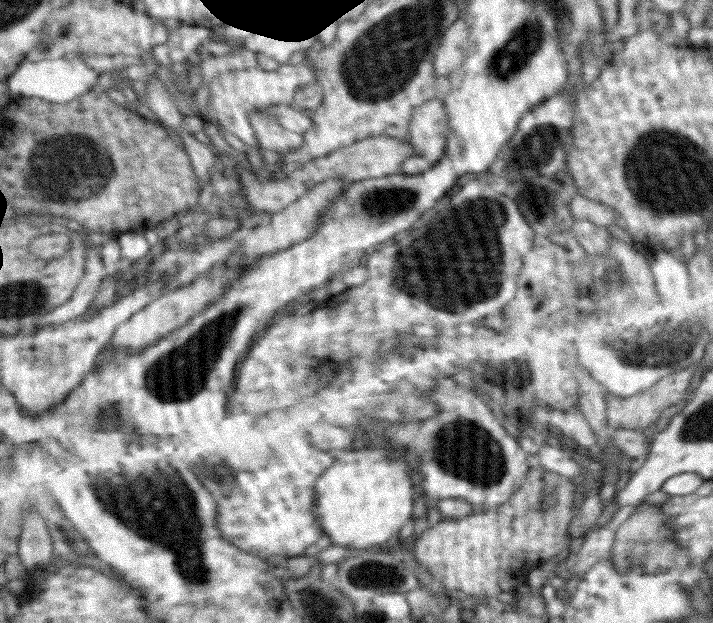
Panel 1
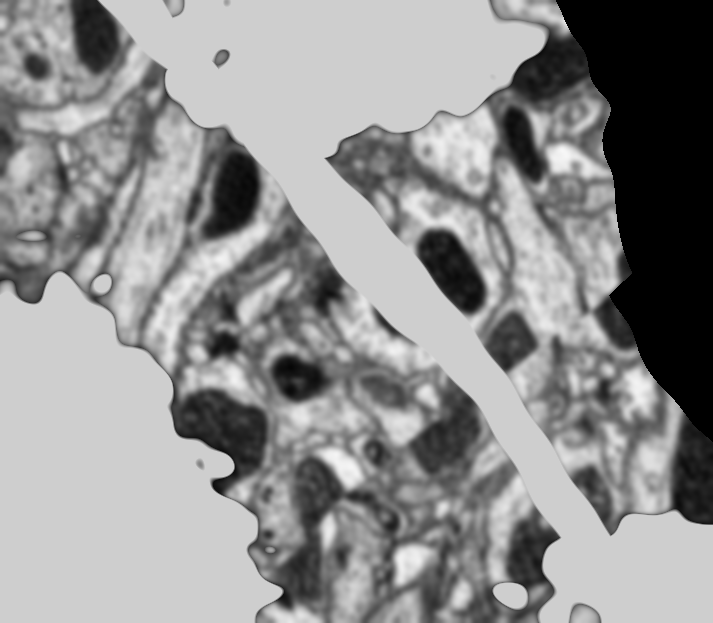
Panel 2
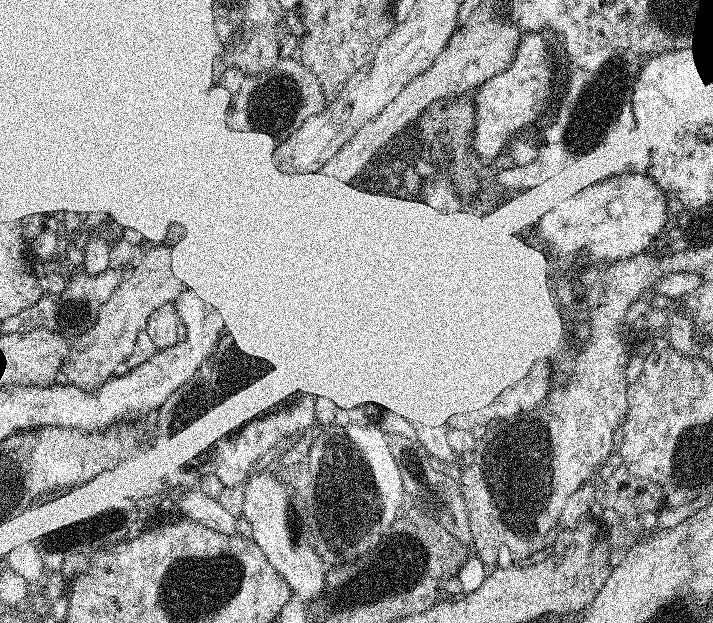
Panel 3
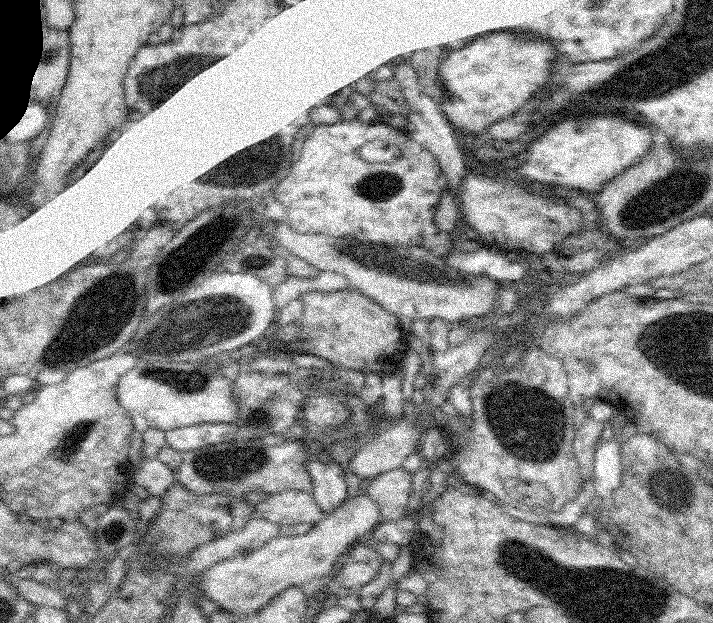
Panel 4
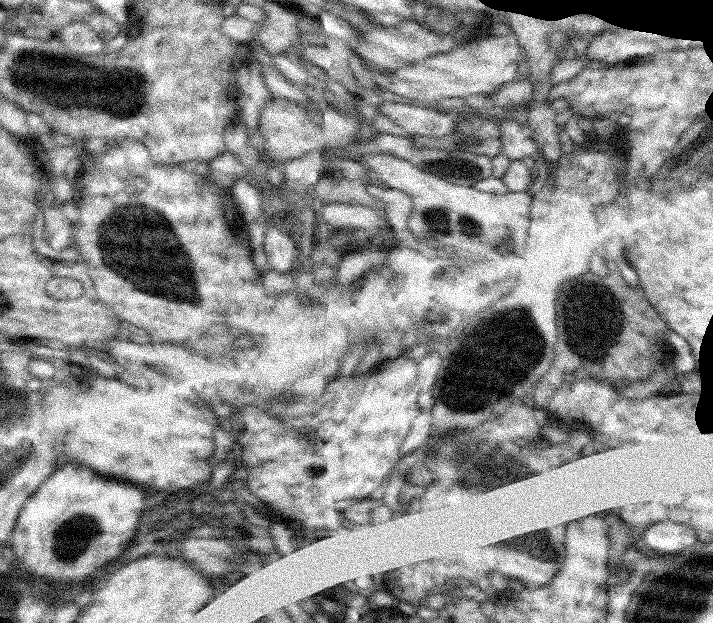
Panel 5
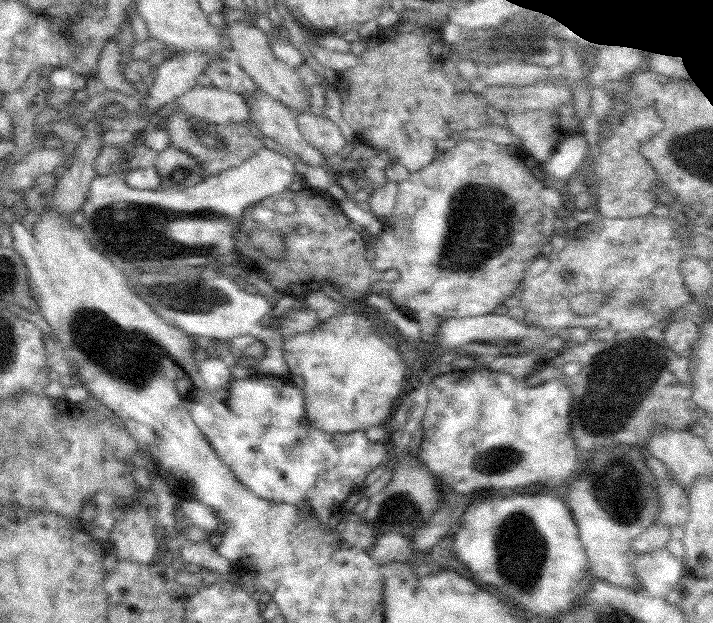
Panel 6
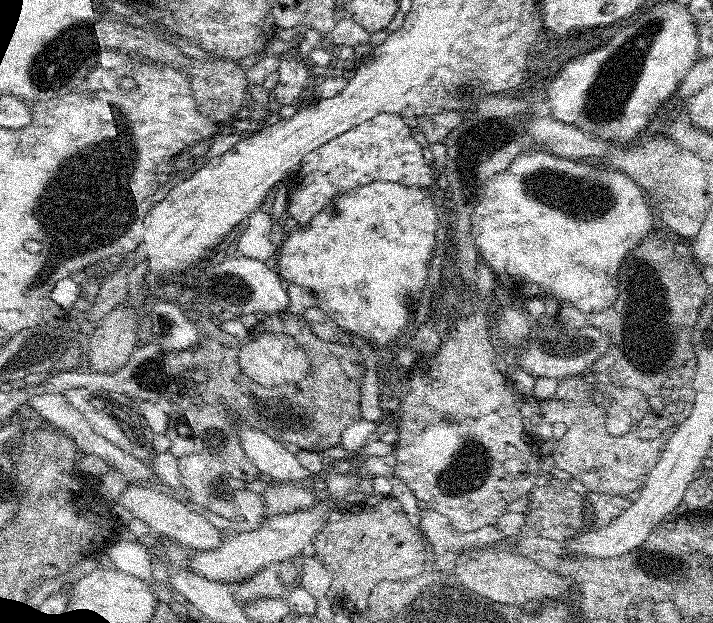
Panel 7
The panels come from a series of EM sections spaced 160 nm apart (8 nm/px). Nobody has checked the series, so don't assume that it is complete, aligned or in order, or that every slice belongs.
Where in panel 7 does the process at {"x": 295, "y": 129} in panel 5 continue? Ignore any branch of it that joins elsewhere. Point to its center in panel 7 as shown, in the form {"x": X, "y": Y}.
{"x": 280, "y": 499}

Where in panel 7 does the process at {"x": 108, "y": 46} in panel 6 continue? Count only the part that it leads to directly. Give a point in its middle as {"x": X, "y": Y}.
{"x": 171, "y": 518}

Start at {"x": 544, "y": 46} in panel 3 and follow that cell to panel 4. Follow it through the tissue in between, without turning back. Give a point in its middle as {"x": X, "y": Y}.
{"x": 584, "y": 153}

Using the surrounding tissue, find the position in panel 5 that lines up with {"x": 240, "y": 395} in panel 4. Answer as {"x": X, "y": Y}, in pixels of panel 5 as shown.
{"x": 443, "y": 215}

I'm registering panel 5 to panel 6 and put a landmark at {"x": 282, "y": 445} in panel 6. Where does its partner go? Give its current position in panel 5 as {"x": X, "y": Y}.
{"x": 351, "y": 440}

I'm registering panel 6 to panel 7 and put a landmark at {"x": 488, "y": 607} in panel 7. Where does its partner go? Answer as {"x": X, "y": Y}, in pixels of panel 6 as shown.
{"x": 526, "y": 59}

